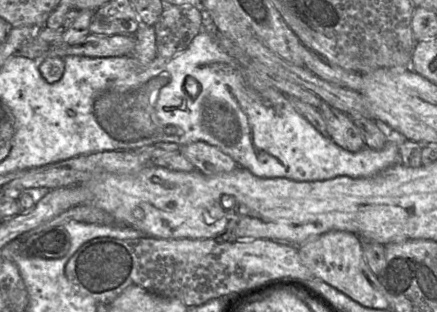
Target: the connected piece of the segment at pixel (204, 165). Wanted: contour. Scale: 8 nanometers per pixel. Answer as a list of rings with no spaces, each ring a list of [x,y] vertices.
[[[203,141],[182,145],[179,153],[204,175],[229,173],[239,167],[229,155]]]

